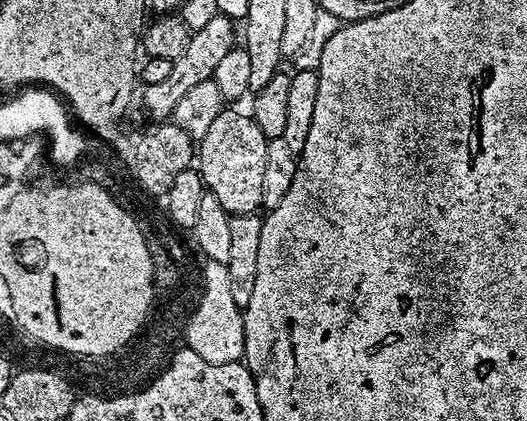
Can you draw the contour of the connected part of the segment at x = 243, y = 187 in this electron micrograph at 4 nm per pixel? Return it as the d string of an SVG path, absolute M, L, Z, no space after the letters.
M228 107L218 115L206 135L198 141L198 168L204 188L212 193L229 215L255 213L262 206L262 179L266 175L266 147L269 138L262 135L258 123L247 112L235 113Z

